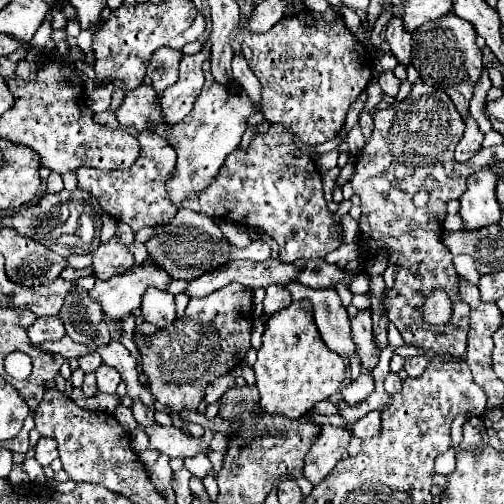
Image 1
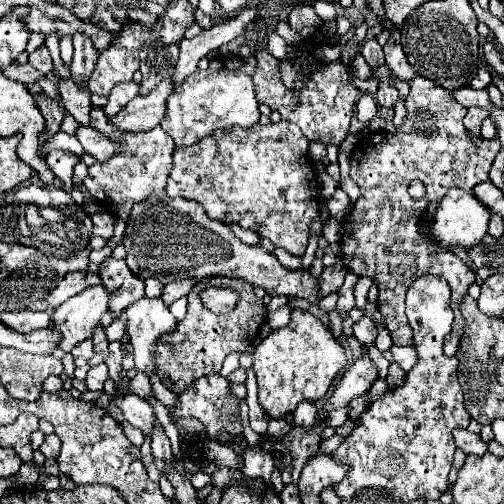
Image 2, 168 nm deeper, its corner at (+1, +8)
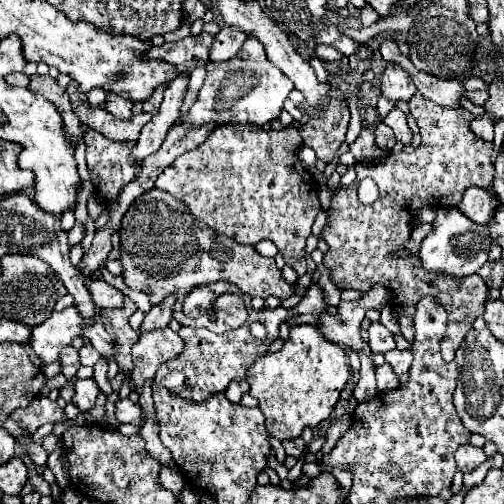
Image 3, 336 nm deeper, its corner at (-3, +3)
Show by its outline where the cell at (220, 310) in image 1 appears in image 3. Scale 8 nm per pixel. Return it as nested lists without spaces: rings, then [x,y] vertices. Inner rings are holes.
[[[250,305],[250,317],[248,321],[238,327],[236,331],[230,331],[230,333],[224,333],[224,335],[216,335],[216,333],[210,333],[208,329],[194,329],[194,327],[182,327],[178,331],[178,335],[184,339],[184,351],[160,365],[160,369],[156,371],[156,377],[154,377],[154,383],[166,387],[172,395],[176,397],[182,397],[182,399],[188,399],[188,401],[206,401],[208,397],[212,397],[212,393],[222,393],[226,391],[226,387],[232,383],[232,381],[244,381],[246,379],[246,369],[250,363],[256,361],[256,357],[262,357],[268,353],[268,347],[274,339],[278,339],[278,327],[282,321],[290,319],[292,315],[300,315],[304,311],[300,311],[300,305],[292,307],[292,309],[284,309],[284,307],[276,307],[274,311],[268,311],[264,309],[262,313],[256,313]],[[252,321],[262,321],[268,329],[268,337],[266,341],[260,341],[256,339],[252,333],[250,333],[250,323]]]

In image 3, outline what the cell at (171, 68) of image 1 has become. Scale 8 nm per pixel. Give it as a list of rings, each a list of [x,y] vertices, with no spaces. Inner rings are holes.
[[[156,89],[152,97],[148,97],[142,105],[144,105],[144,113],[150,113],[150,115],[156,115],[160,111],[160,105],[162,105],[162,95],[164,95],[164,89]]]

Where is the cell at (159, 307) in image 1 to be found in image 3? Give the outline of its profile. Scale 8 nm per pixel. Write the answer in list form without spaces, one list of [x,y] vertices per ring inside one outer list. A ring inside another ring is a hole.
[[[168,327],[140,333],[138,343],[132,347],[134,371],[130,375],[130,383],[136,387],[142,385],[144,379],[152,379],[162,363],[176,359],[182,353],[182,347],[182,337]]]

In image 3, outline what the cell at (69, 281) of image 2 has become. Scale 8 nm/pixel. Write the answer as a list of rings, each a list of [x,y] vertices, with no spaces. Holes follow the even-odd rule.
[[[96,279],[96,281],[88,281],[86,287],[88,287],[96,307],[100,307],[100,309],[104,309],[104,307],[122,309],[124,307],[124,295],[118,289],[114,289],[110,283]]]

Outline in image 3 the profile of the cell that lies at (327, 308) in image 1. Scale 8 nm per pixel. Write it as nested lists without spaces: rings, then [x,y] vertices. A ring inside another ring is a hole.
[[[150,189],[140,195],[122,217],[120,227],[120,261],[122,261],[122,277],[130,289],[142,291],[150,297],[152,305],[158,305],[170,293],[176,295],[174,303],[174,319],[183,326],[206,328],[214,333],[228,333],[244,325],[248,313],[240,295],[222,295],[216,303],[216,321],[208,314],[197,318],[186,317],[182,313],[182,301],[186,299],[188,291],[196,285],[206,285],[212,281],[230,281],[242,293],[250,297],[278,297],[288,299],[294,293],[294,287],[288,285],[276,267],[274,259],[260,255],[254,247],[240,245],[230,241],[228,237],[208,229],[204,223],[196,221],[188,207],[184,207],[176,197],[162,189]],[[200,237],[200,239],[198,239]],[[206,241],[206,245],[204,245]]]

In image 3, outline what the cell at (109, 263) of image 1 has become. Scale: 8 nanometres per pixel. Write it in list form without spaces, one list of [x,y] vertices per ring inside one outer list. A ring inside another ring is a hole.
[[[124,299],[124,307],[120,311],[100,309],[102,323],[114,343],[114,361],[118,363],[118,369],[124,371],[124,375],[130,375],[132,371],[132,345],[136,343],[136,337],[140,335],[140,331],[134,331],[128,325],[128,317],[137,309],[130,299]]]

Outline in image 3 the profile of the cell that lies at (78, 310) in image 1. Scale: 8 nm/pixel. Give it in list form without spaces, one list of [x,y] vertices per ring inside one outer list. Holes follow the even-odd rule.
[[[100,359],[96,365],[94,365],[94,381],[98,383],[98,387],[108,395],[112,391],[108,379],[106,379],[106,371],[108,371],[108,363],[106,359]]]

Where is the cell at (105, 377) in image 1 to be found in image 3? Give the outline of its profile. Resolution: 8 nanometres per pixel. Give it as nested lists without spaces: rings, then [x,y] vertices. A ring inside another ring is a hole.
[[[84,379],[84,381],[76,381],[74,383],[74,397],[72,397],[72,403],[78,407],[80,413],[86,413],[88,409],[94,407],[94,401],[96,401],[96,395],[100,393],[98,385],[94,379]]]

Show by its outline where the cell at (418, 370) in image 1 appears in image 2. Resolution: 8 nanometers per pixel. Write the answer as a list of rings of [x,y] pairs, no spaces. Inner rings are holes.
[[[392,346],[390,348],[394,360],[400,364],[400,368],[404,372],[408,372],[410,368],[416,366],[416,360],[418,360],[418,352],[414,346]]]

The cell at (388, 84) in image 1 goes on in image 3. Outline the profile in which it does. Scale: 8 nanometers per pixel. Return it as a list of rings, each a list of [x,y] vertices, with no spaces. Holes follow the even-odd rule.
[[[394,107],[394,109],[388,113],[388,117],[384,119],[384,123],[394,131],[396,141],[400,141],[400,143],[404,143],[404,145],[410,145],[410,141],[412,141],[412,131],[410,131],[410,127],[408,127],[408,123],[406,123],[406,115],[404,115],[400,109]]]

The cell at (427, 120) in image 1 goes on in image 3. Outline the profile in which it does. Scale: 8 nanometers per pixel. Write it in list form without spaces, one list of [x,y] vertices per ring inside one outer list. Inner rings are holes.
[[[416,93],[408,101],[408,107],[410,107],[410,115],[420,125],[422,143],[416,147],[414,153],[390,153],[384,163],[356,163],[354,165],[356,167],[356,181],[348,187],[338,187],[338,191],[332,195],[332,201],[330,201],[328,221],[322,229],[322,239],[328,243],[328,251],[324,255],[322,265],[328,269],[332,283],[338,285],[340,289],[358,289],[362,293],[368,293],[374,283],[382,283],[382,285],[390,287],[392,295],[396,297],[396,299],[392,299],[394,301],[392,307],[394,307],[394,313],[398,315],[402,335],[408,343],[412,343],[412,339],[414,339],[414,313],[416,313],[416,305],[418,305],[420,297],[434,297],[436,303],[440,303],[448,313],[448,329],[442,337],[440,351],[442,351],[444,361],[452,361],[456,349],[460,347],[460,343],[464,341],[464,337],[472,329],[474,319],[484,313],[484,301],[488,299],[488,287],[484,285],[484,281],[476,273],[468,275],[468,277],[450,277],[450,275],[428,273],[422,269],[418,255],[398,259],[398,257],[392,257],[392,253],[410,239],[412,223],[416,219],[418,209],[422,209],[426,205],[436,207],[436,209],[456,207],[456,203],[460,203],[462,193],[468,187],[486,189],[492,183],[492,177],[494,177],[494,165],[490,163],[492,143],[476,137],[468,129],[468,123],[472,121],[472,113],[468,113],[466,109],[460,109],[460,107],[458,109],[444,109],[444,107],[436,105],[434,101],[428,101],[420,93]],[[364,177],[372,177],[380,189],[380,197],[372,205],[362,205],[356,197],[358,181]]]

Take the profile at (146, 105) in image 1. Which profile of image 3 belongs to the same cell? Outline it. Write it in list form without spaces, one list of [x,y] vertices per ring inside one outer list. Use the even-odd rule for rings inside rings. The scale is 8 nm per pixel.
[[[108,93],[106,95],[106,101],[104,101],[104,111],[112,113],[114,117],[118,119],[130,119],[132,117],[132,101],[128,101],[126,97],[122,95],[114,95],[114,93]]]

